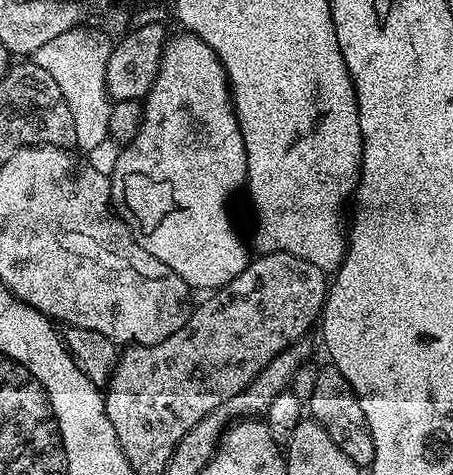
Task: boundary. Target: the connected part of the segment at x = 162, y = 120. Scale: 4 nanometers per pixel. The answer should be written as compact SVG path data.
M190 34L179 35L183 36L172 35L163 47L159 76L153 82L149 94L142 101L143 125L137 138L133 138L133 142L122 145L118 149L119 157L115 160L115 169L110 169L109 172L111 203L118 216L127 223L127 229L131 231L133 238L141 246L141 250L149 250L149 254L153 254L153 258L165 262L165 266L169 266L169 270L173 270L173 274L177 274L186 282L188 289L218 290L229 282L233 282L233 278L237 278L237 274L241 274L241 270L245 270L249 263L247 248L243 245L238 230L235 229L234 218L231 217L231 199L238 192L242 193L247 183L247 151L245 142L241 138L239 123L235 117L235 105L231 103L231 89L227 83L227 75L218 54L205 42L201 42L201 38Z

